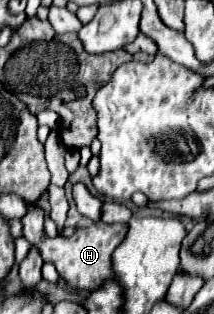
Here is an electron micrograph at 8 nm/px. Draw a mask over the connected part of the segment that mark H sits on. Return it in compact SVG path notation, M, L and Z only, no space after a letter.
M29 206L29 214L21 220L23 222L23 236L33 242L33 246L39 250L43 262L51 262L59 276L75 290L97 290L101 284L107 280L115 280L115 272L111 266L111 254L113 250L125 240L127 234L127 224L105 224L105 222L95 222L87 228L79 228L73 236L63 238L55 236L49 238L43 232L43 210L37 206Z

